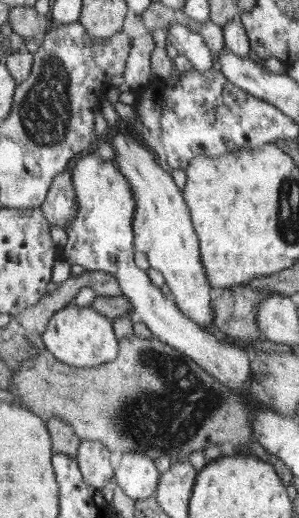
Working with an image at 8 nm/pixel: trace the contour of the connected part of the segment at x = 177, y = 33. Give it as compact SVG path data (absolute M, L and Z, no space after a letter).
M176 24L170 29L170 43L185 55L193 67L202 71L212 71L219 67L214 63L212 50L208 47L204 36L196 31L192 24Z

